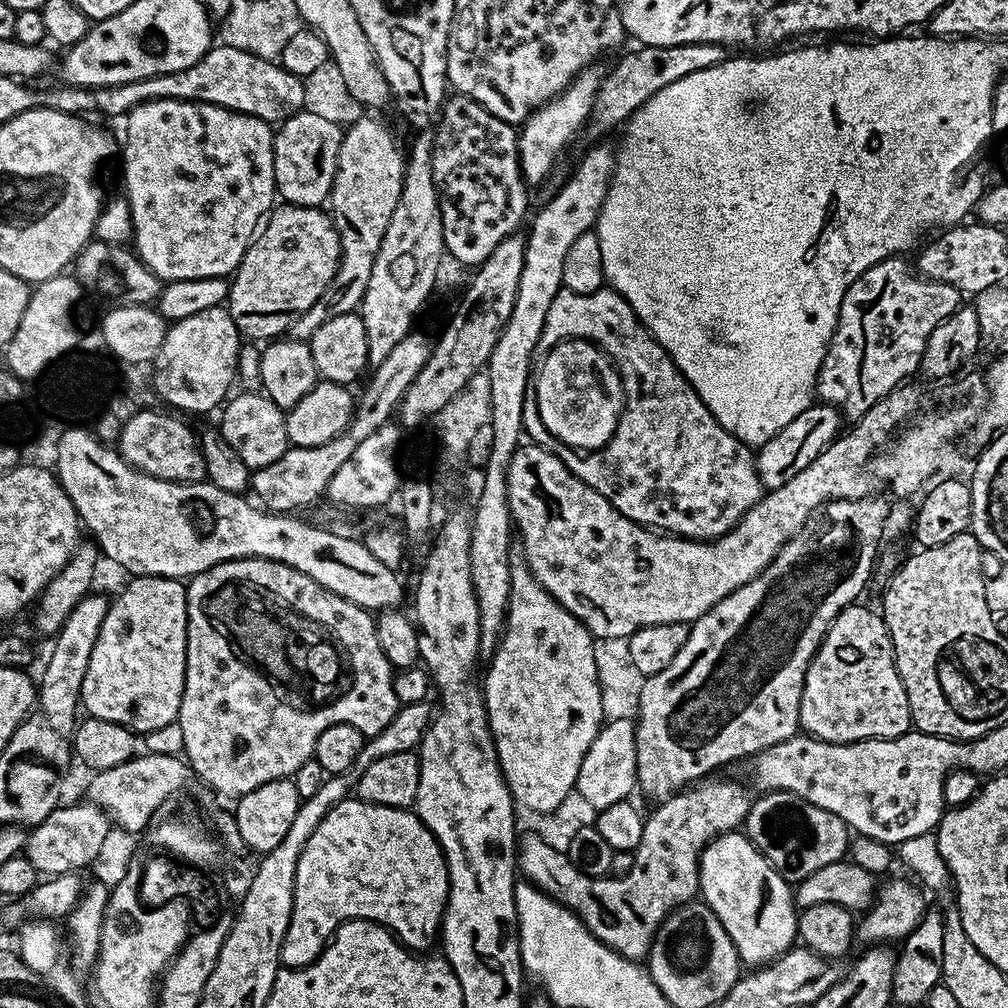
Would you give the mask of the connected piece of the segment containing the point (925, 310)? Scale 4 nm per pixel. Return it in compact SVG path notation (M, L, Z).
M899 255L879 260L848 287L842 298L836 329L816 379L819 399L839 408L841 417L848 419L849 416L852 422L861 420L877 402L905 383L912 371L915 373L919 369L926 342L930 334L934 334L934 326L950 318L960 307L962 294L954 286L925 280Z

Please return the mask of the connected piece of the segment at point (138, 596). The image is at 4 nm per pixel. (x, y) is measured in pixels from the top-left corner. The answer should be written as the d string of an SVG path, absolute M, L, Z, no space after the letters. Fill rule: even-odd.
M138 576L129 579L129 584L120 592L117 600L113 599L108 606L108 613L102 622L102 630L98 634L98 642L94 642L94 650L90 654L90 666L86 666L86 678L82 678L80 702L83 711L88 716L102 718L106 722L118 722L122 726L132 729L137 734L147 734L150 730L158 730L158 726L173 723L179 717L182 690L184 689L184 671L186 670L186 602L188 601L187 587L181 581L171 580L169 576Z

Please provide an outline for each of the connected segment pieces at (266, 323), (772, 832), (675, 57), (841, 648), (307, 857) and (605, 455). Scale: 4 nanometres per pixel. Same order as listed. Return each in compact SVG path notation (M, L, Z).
M285 203L280 207L267 217L262 231L249 244L242 262L231 277L226 301L228 313L232 315L236 329L245 337L253 336L256 340L264 340L263 342L281 335L280 312L284 316L295 318L312 308L312 280L331 281L334 269L340 263L340 236L336 233L333 217L327 211L319 207L304 208L301 204Z
M793 792L757 795L752 801L748 817L744 820L743 831L752 841L752 845L770 861L776 873L789 882L799 882L824 866L843 861L850 852L850 829L842 822L842 818L838 818L838 814L830 814L830 810L822 810L822 806L814 806L814 802L806 802Z
M679 44L678 46L637 47L637 52L628 52L616 64L608 85L603 85L594 109L594 119L590 128L604 138L611 128L616 128L631 120L632 116L658 90L678 82L678 78L686 78L686 74L694 74L698 70L706 70L710 66L718 66L729 59L730 52L722 44Z
M863 603L843 608L836 621L818 646L802 686L800 699L800 728L817 740L831 744L853 744L859 740L895 740L913 727L912 711L896 669L896 656L892 653L892 639L879 611L863 608Z
M359 798L338 802L318 822L318 830L310 834L310 842L298 858L294 882L294 906L286 938L282 942L280 962L285 968L305 968L324 951L333 932L346 920L372 920L382 924L409 950L424 950L437 943L442 928L444 905L448 902L448 863L436 835L423 824L415 811L388 808Z
M561 290L556 295L550 310L546 314L546 322L540 335L539 347L562 348L562 346L568 346L568 344L586 344L586 346L590 346L592 350L596 350L602 356L604 370L596 372L596 380L598 380L602 392L606 394L608 402L612 402L612 406L616 408L614 426L620 426L620 430L614 436L614 444L608 450L604 450L602 454L590 458L584 464L575 464L571 468L573 474L578 479L589 484L598 494L605 496L621 514L633 520L634 523L643 524L665 534L682 536L685 540L706 540L711 542L719 538L719 536L726 535L760 501L762 485L760 483L760 475L756 469L756 457L753 449L749 445L743 444L733 432L726 431L717 422L712 411L704 405L702 398L692 389L691 382L680 373L680 369L672 361L666 349L657 342L651 330L637 318L635 310L629 306L628 301L619 292L615 290L601 290L599 292L591 292L590 294L578 294L577 292Z

